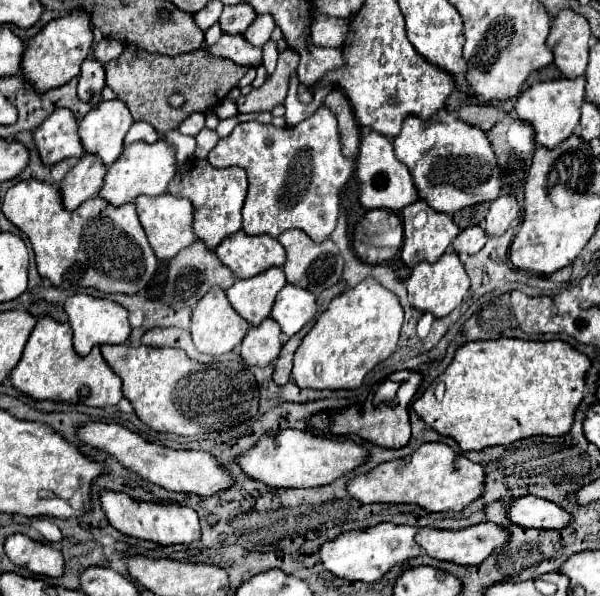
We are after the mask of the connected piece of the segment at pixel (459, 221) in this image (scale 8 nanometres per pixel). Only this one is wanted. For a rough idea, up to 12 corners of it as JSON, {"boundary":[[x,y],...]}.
{"boundary":[[475,204],[453,214],[461,230],[485,220],[489,204]]}

